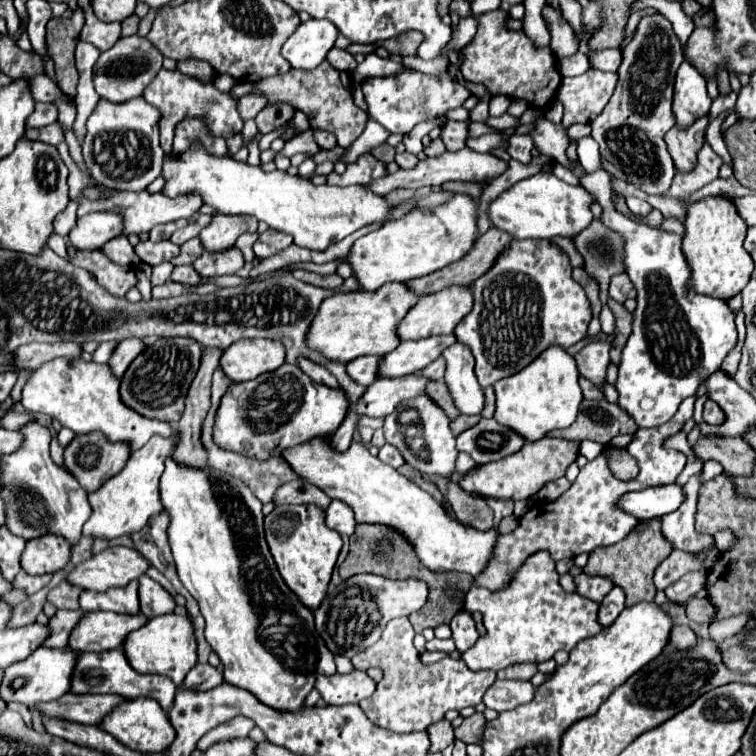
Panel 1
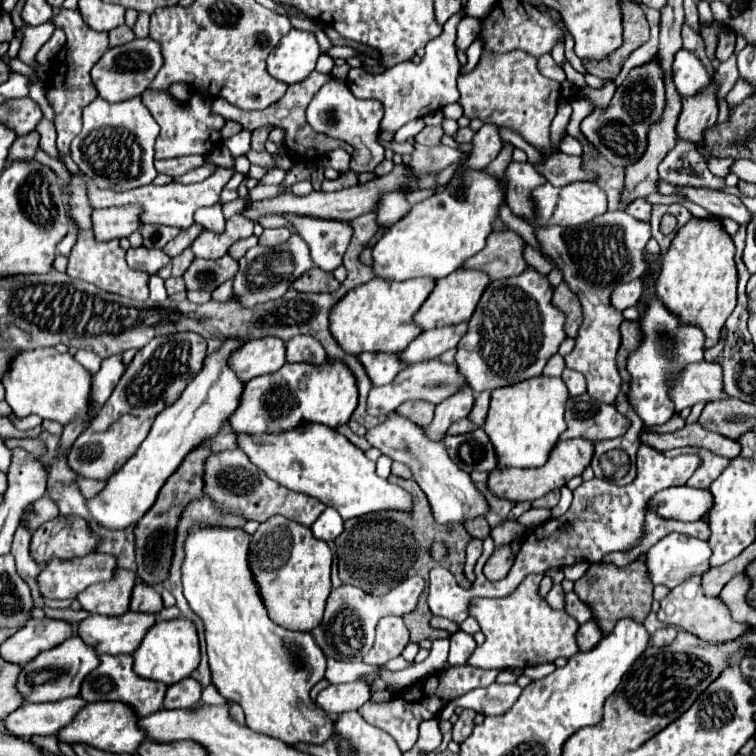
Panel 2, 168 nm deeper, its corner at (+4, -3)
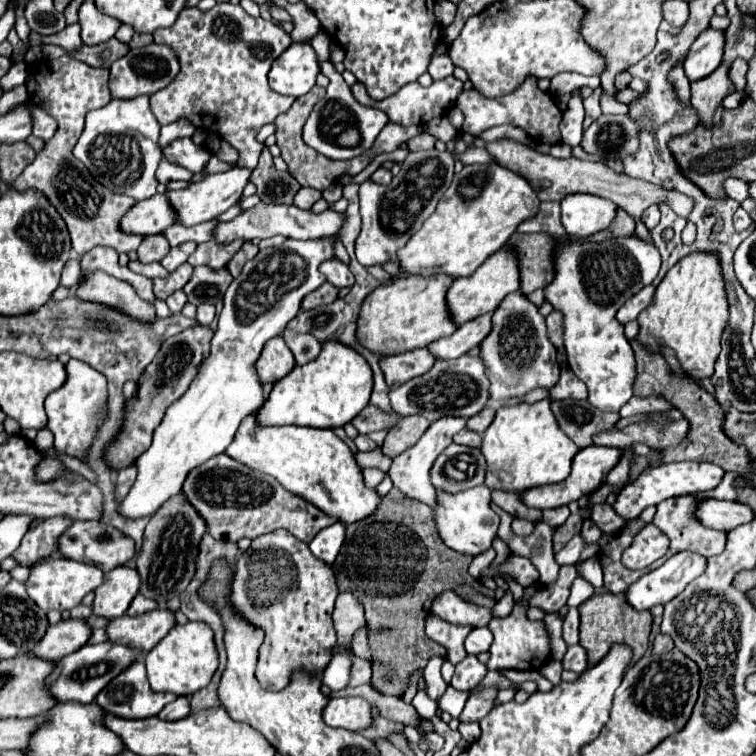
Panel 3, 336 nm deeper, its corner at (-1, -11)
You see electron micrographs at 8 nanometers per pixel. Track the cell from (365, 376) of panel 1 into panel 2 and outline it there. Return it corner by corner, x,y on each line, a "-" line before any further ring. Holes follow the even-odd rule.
360,353
360,361
364,363
368,377
374,385
388,385
394,377
404,371
408,365
400,359
398,353

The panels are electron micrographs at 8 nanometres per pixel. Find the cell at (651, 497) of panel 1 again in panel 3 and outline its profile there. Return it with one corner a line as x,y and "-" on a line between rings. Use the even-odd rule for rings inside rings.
701,499
693,509
693,517
699,523
705,523
709,529
731,531
741,523
753,519
753,511
747,505
737,501
721,501
721,499

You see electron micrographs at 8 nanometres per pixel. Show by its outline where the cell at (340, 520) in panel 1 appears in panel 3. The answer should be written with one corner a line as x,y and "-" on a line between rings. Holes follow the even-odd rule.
337,521
337,523
325,527
321,533
317,533
317,537
309,543
309,549
313,551
315,557
319,557
331,565
343,545
343,539
345,539
345,525

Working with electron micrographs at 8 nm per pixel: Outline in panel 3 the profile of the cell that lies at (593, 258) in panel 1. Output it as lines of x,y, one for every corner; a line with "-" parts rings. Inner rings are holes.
541,203
539,211
533,219
527,219
517,227
519,233
547,233
555,241
553,245
553,269
555,277
545,287
545,299
553,305
553,309
563,311
565,315
565,351
567,361
573,373
587,385
589,389
589,403
599,411
613,411
617,413
633,395
633,381
635,381
635,357
633,349
623,335
623,325
617,323
615,313
617,309
645,285
653,283
661,267
661,255
653,243
641,241
637,235
631,237
617,237
605,239
601,243
595,241
577,241
567,237
561,221
559,221
559,203

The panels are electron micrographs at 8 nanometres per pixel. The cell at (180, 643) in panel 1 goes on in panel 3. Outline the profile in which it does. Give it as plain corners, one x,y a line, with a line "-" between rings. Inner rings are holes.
205,623
175,625
161,643
157,643
147,655
147,679
153,691
169,691
175,695
191,695
205,687
217,669
217,649
213,643
213,631

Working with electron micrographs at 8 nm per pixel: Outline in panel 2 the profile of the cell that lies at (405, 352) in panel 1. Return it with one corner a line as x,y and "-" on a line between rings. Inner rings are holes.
468,323
460,325
448,325
448,327
436,327
424,331
418,339
414,339
404,353
400,353
402,359
408,359
408,363
418,363
418,361
428,361
440,357
444,351
452,349
458,345
460,337
468,331

